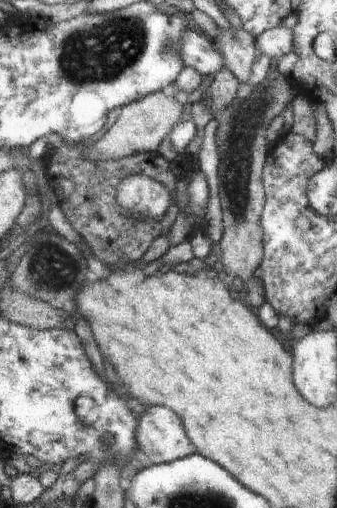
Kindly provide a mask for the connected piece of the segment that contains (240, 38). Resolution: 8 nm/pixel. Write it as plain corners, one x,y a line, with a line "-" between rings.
217,26
213,42
218,45
224,66
236,75
238,82
248,81
252,64
260,55
255,38
242,29

